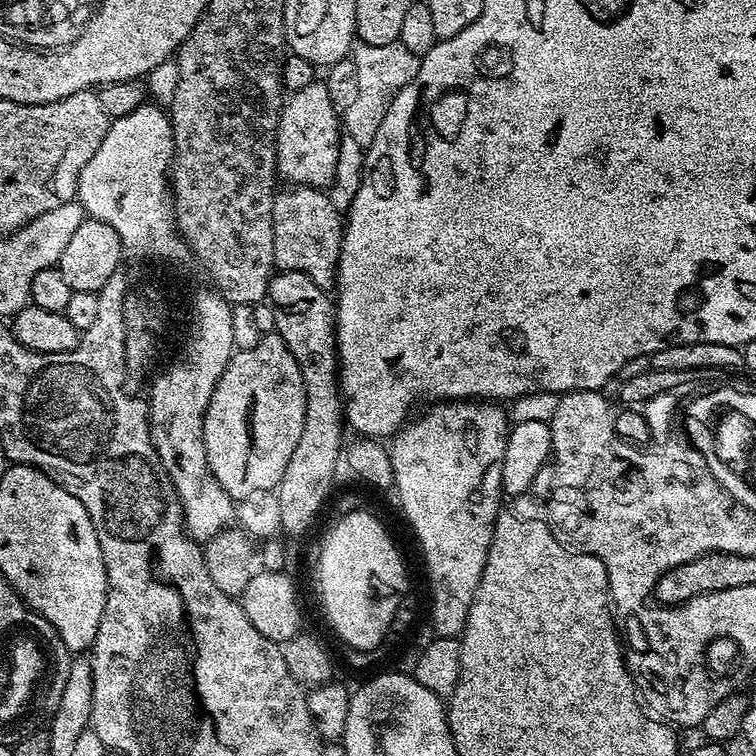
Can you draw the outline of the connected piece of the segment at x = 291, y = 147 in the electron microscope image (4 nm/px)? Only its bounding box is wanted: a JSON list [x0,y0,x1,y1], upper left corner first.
[276,82,342,190]

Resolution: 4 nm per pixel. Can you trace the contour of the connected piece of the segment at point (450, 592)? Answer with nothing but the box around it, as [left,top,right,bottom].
[390,398,510,637]

